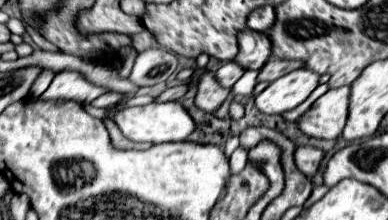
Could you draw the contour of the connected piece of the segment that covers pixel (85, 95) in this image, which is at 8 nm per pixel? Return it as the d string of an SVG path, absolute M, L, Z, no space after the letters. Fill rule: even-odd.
M60 71L54 77L54 83L44 91L44 95L40 97L30 97L28 101L48 101L48 99L72 99L78 103L90 103L96 97L108 93L110 89L106 87L98 87L92 85L90 81L86 81L84 75L74 73L74 71Z

